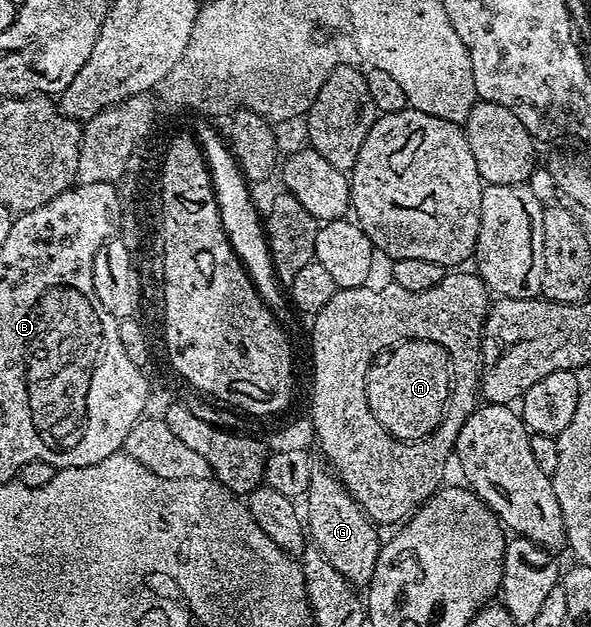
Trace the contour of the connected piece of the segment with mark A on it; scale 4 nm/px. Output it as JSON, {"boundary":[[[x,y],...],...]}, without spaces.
{"boundary":[[[431,340],[403,341],[390,356],[385,369],[376,377],[376,374],[368,377],[366,396],[370,408],[396,440],[423,440],[435,431],[445,415],[451,389],[450,357],[440,344]]]}

